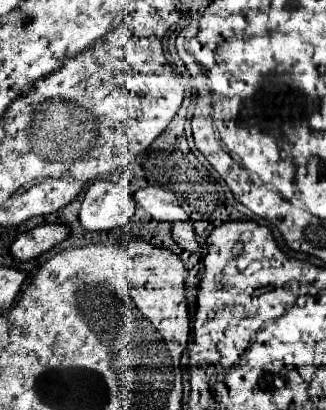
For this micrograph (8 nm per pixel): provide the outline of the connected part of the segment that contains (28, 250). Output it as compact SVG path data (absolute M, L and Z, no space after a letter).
M42 225L28 233L22 233L10 247L10 253L16 261L30 261L36 259L50 249L54 249L60 241L68 237L68 227L64 225Z

